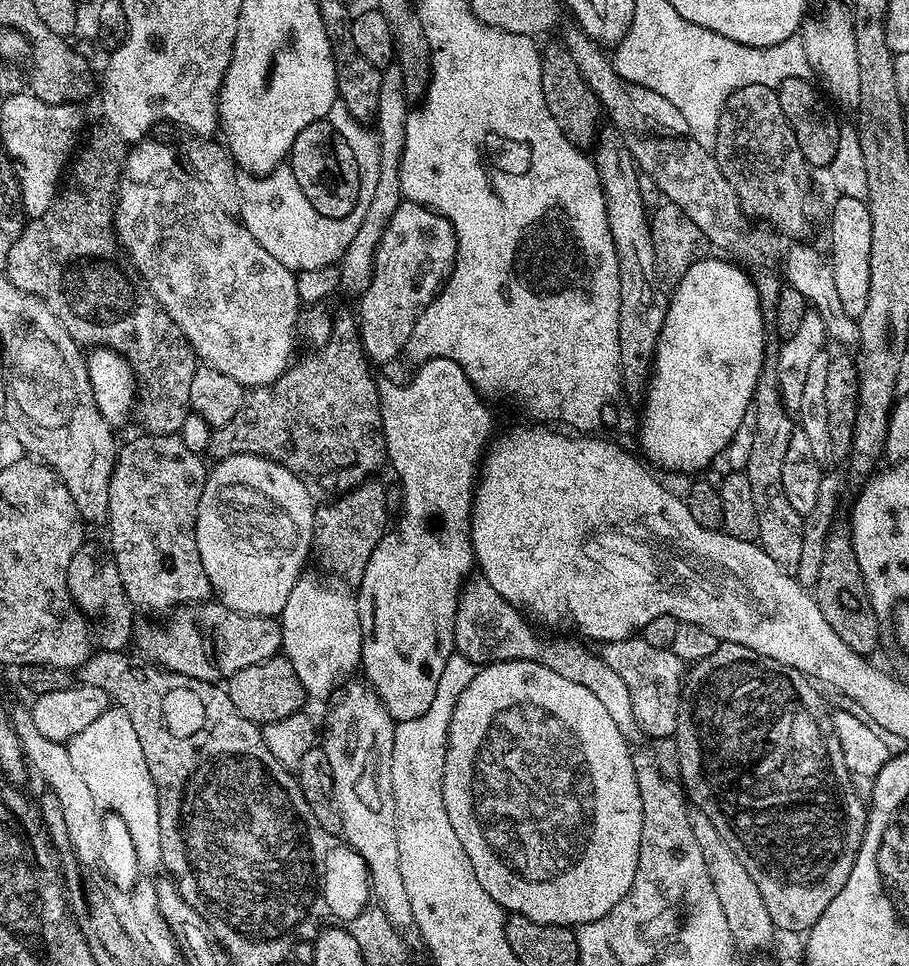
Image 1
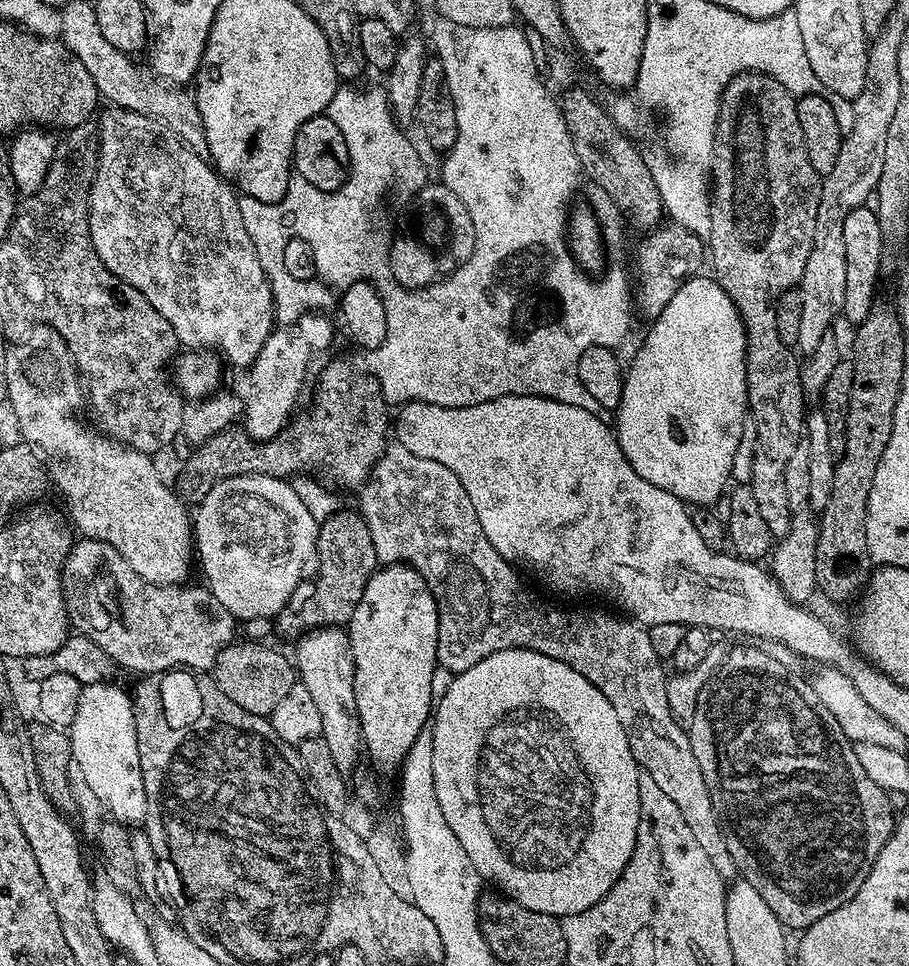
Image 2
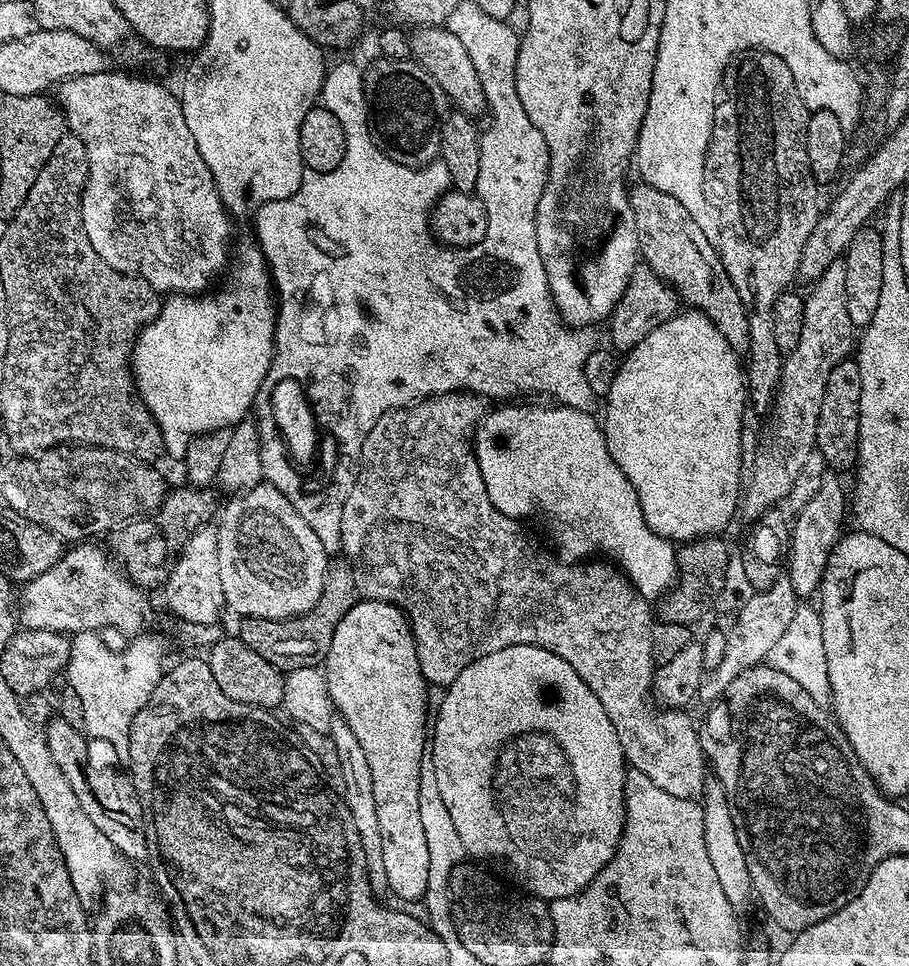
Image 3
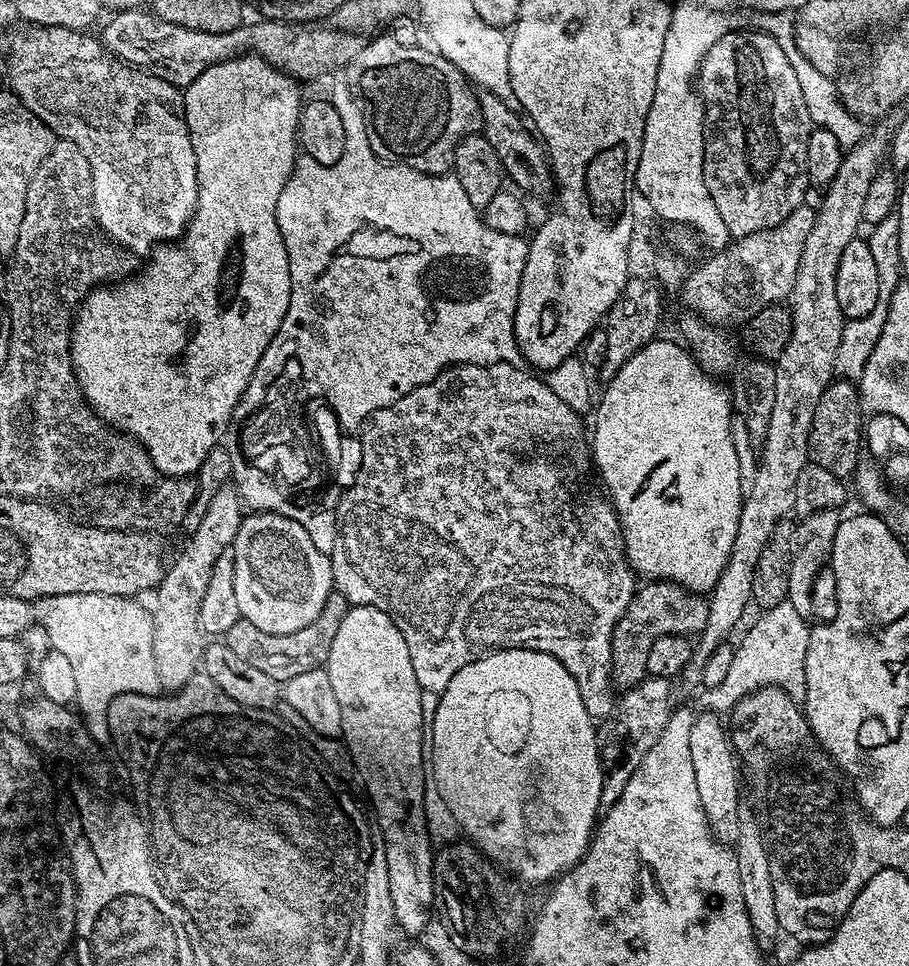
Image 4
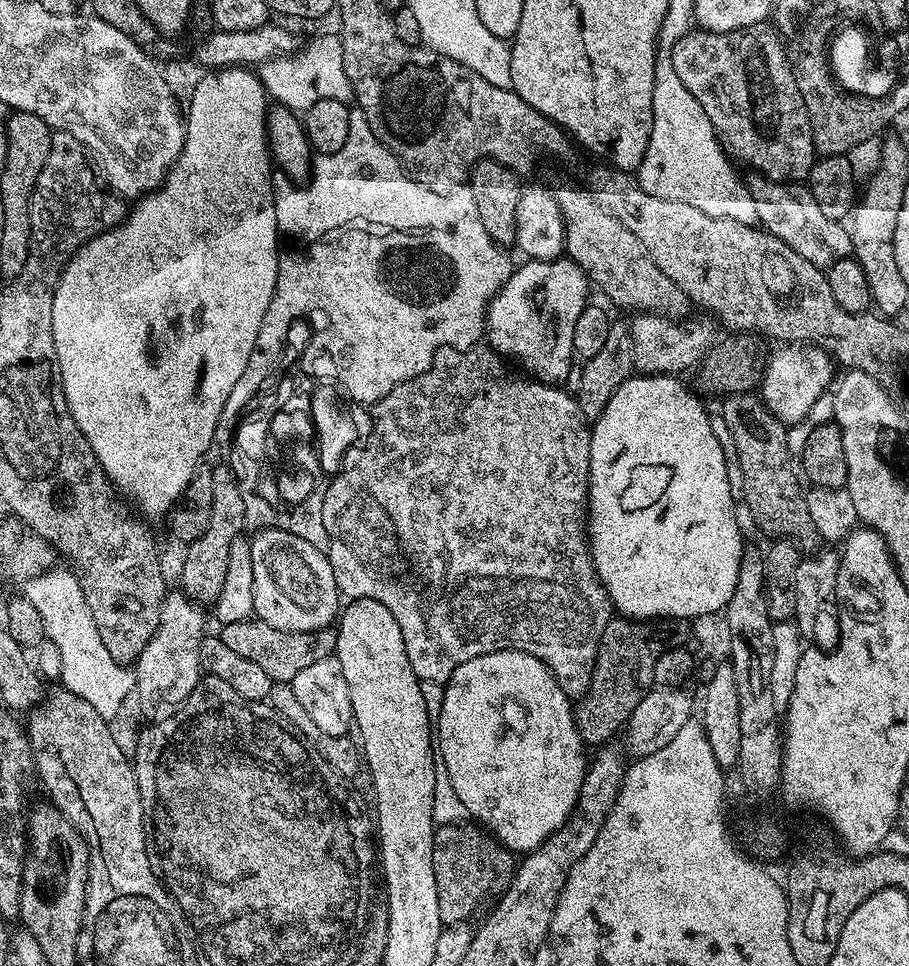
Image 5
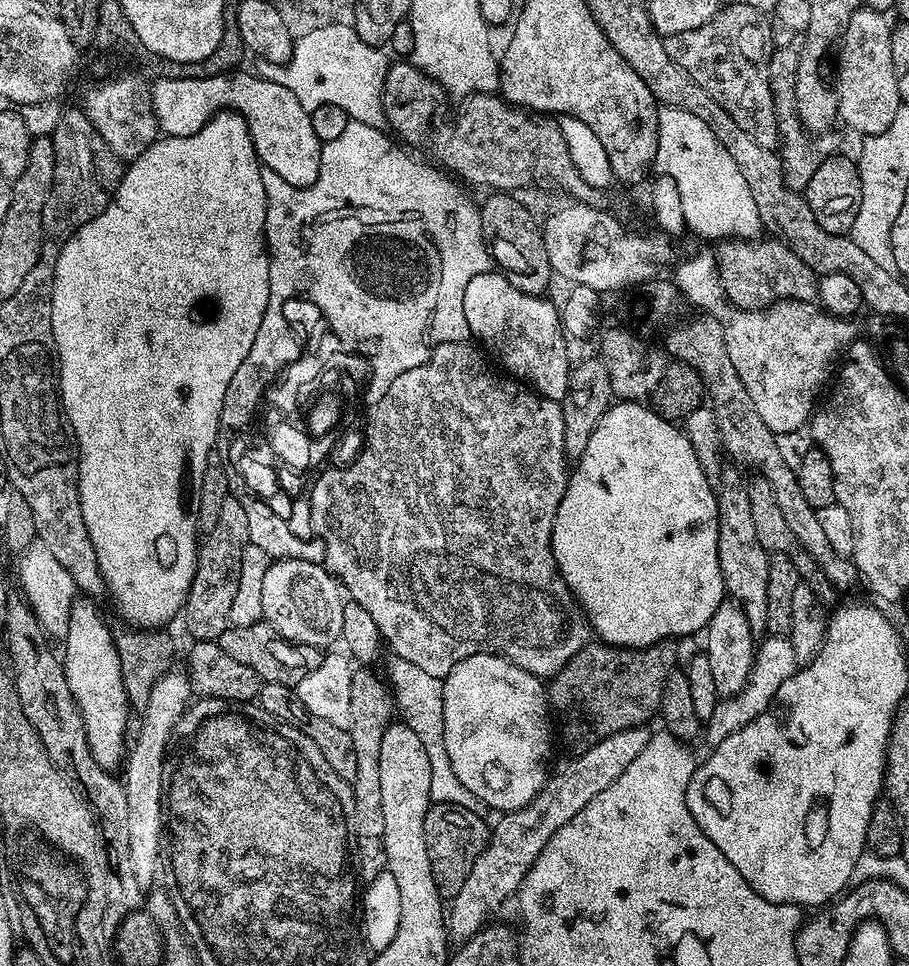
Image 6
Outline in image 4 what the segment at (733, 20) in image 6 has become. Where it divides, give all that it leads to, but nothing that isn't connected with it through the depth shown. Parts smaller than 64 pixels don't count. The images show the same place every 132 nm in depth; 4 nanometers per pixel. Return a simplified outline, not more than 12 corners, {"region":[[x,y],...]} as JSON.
{"region":[[727,32],[694,81],[732,238],[810,191],[814,127],[776,37]]}

